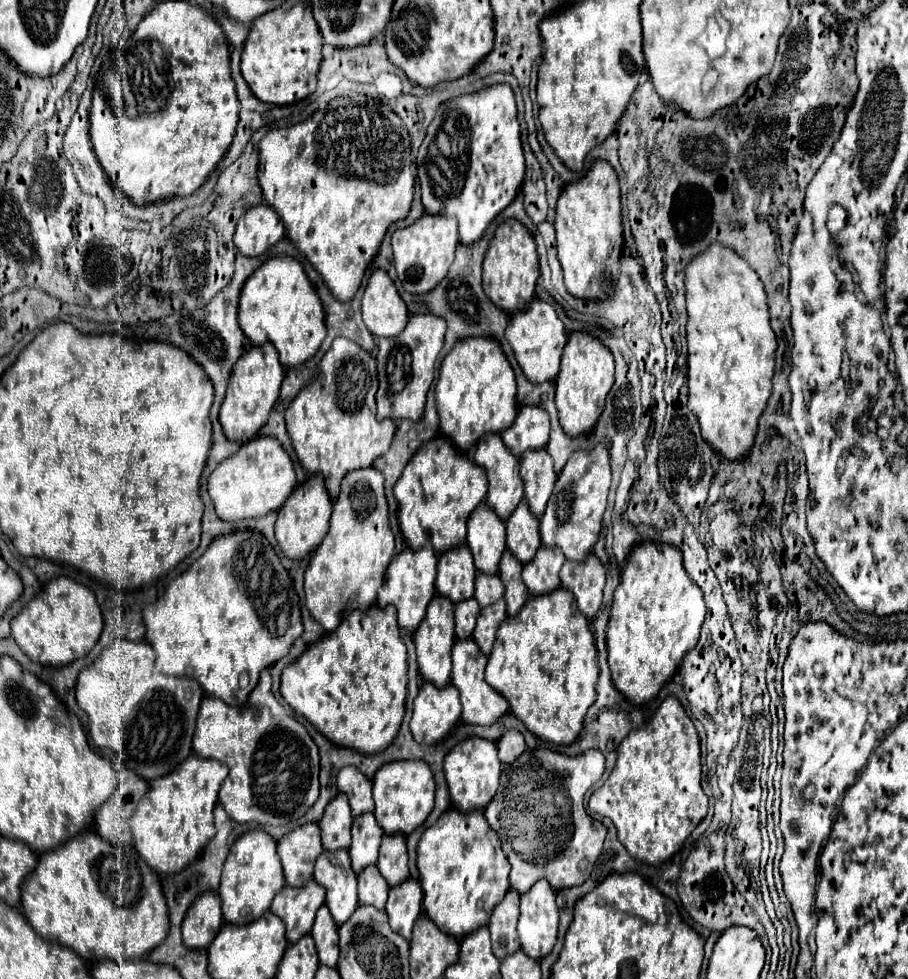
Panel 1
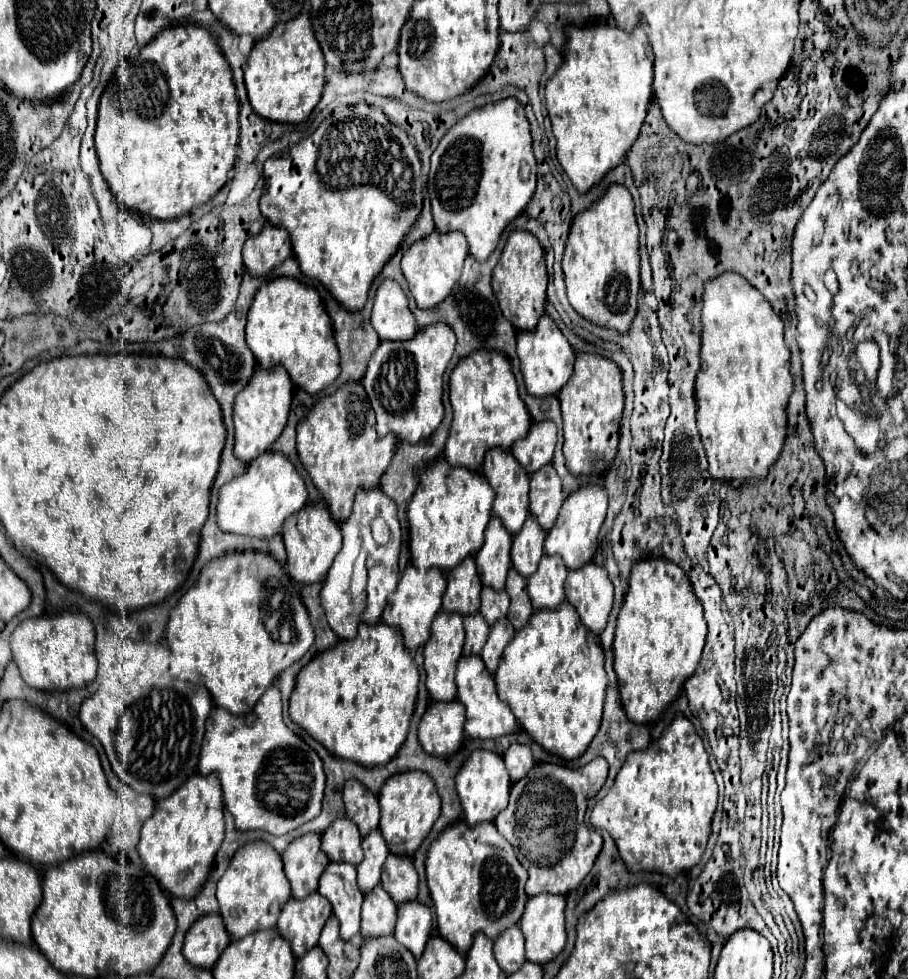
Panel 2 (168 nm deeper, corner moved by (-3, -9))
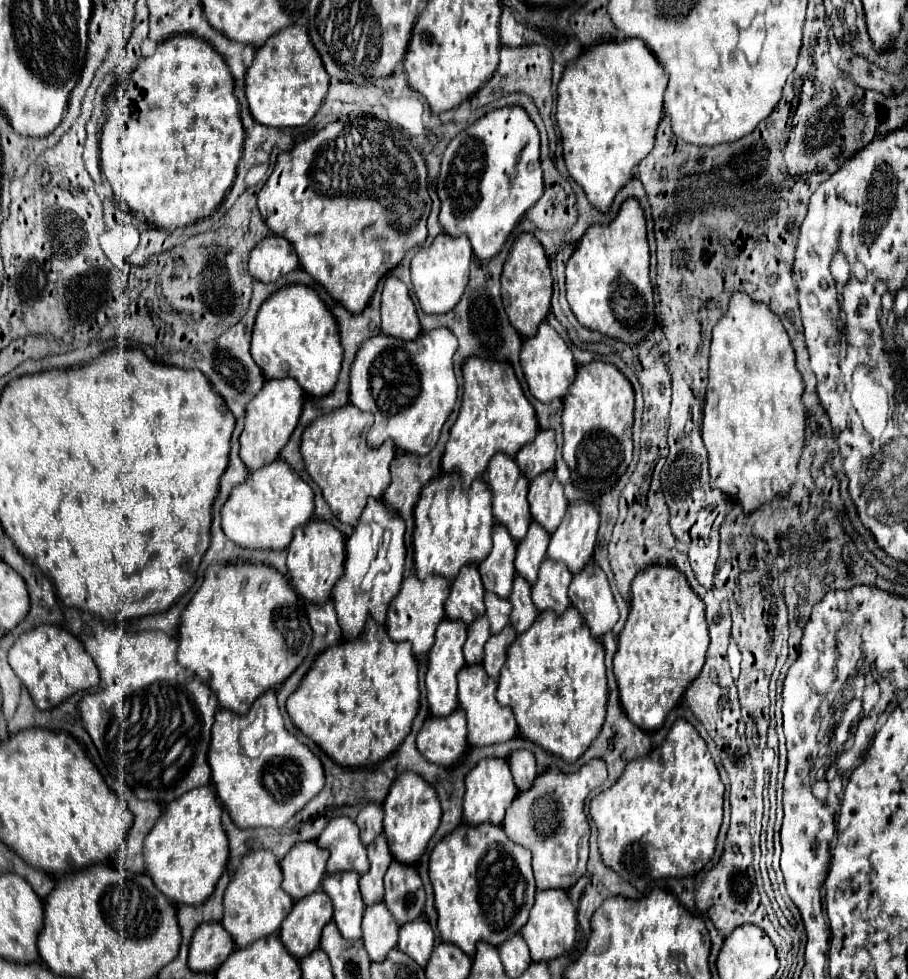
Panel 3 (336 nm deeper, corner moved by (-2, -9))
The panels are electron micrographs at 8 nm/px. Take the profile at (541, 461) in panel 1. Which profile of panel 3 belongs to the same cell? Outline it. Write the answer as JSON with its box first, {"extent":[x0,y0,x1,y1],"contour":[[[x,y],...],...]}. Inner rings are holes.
{"extent":[528,470,568,532],"contour":[[[554,470],[542,472],[530,482],[528,504],[532,518],[542,524],[548,532],[554,532],[554,528],[558,528],[568,508],[568,500],[564,498],[564,488],[556,480]]]}

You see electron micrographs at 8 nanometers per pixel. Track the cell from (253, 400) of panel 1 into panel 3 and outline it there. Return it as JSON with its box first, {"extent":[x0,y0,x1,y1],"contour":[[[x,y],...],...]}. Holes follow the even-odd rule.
{"extent":[240,378,304,472],"contour":[[[268,378],[258,396],[250,400],[250,404],[246,406],[246,426],[240,434],[240,458],[248,466],[248,470],[254,472],[278,458],[280,450],[284,448],[292,430],[298,424],[302,412],[302,400],[304,400],[302,388],[298,388],[298,382],[290,378],[280,380]]]}

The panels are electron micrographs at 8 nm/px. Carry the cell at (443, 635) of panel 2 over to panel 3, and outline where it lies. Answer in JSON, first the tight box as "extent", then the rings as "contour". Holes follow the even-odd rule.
{"extent":[426,618,466,716],"contour":[[[444,618],[438,624],[434,646],[428,652],[428,672],[426,672],[426,690],[428,690],[428,704],[434,716],[448,716],[458,708],[456,698],[456,674],[466,664],[462,656],[462,644],[466,640],[466,624],[462,620],[450,620]]]}

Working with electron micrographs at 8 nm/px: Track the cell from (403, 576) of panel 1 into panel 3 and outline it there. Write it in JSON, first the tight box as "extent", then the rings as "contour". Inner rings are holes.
{"extent":[386,576,450,654],"contour":[[[408,576],[388,608],[386,616],[388,636],[394,642],[410,642],[414,654],[426,654],[434,644],[436,626],[444,618],[444,602],[448,594],[450,594],[450,582],[444,580],[442,576],[428,576],[424,580]]]}

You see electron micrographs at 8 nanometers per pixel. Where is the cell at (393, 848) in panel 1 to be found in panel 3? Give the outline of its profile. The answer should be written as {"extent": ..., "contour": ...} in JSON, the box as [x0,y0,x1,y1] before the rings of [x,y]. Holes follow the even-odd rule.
{"extent":[384,862,426,926],"contour":[[[392,862],[384,876],[384,902],[394,914],[398,926],[416,920],[424,912],[426,892],[418,870],[412,864]]]}

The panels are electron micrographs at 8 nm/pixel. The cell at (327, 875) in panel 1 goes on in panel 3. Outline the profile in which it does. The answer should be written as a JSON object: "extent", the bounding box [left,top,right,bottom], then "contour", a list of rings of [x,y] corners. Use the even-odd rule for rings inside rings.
{"extent":[322,872,364,940],"contour":[[[336,872],[336,874],[328,874],[322,880],[322,890],[330,896],[332,904],[334,904],[334,922],[340,930],[340,934],[346,940],[358,940],[362,936],[362,914],[364,914],[364,902],[358,890],[358,874],[356,872]]]}

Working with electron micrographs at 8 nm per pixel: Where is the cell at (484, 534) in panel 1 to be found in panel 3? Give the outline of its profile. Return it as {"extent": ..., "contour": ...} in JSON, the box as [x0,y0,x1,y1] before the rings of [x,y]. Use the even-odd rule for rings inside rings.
{"extent":[478,524,516,598],"contour":[[[496,524],[492,532],[492,550],[480,562],[478,570],[482,574],[484,588],[498,594],[500,598],[508,598],[512,580],[514,580],[514,548],[516,542],[506,530],[506,526]]]}

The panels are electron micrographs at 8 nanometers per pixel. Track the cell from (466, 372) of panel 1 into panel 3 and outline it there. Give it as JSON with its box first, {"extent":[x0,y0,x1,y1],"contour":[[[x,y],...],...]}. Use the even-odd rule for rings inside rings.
{"extent":[442,358,538,484],"contour":[[[470,358],[462,366],[462,406],[456,424],[450,428],[450,438],[442,456],[442,470],[460,470],[464,484],[472,484],[484,474],[486,464],[494,452],[506,452],[516,456],[518,448],[530,444],[538,434],[538,422],[534,408],[526,400],[514,370],[508,362],[490,362],[482,358]]]}

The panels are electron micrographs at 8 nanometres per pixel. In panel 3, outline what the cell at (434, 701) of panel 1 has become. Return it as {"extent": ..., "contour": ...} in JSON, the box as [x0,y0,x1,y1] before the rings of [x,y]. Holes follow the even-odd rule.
{"extent":[416,708,468,766],"contour":[[[456,708],[450,716],[428,716],[416,736],[416,748],[436,766],[452,766],[468,750],[462,708]]]}

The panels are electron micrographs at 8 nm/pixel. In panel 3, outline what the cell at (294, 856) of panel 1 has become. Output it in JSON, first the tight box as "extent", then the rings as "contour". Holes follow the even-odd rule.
{"extent":[282,842,328,900],"contour":[[[298,842],[282,858],[282,888],[294,898],[300,900],[320,888],[320,882],[326,874],[328,852],[318,848],[316,842]]]}

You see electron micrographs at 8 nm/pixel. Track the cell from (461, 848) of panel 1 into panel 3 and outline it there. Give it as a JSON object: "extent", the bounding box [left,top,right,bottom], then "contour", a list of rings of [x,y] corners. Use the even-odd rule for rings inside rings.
{"extent":[430,824,536,956],"contour":[[[460,824],[446,834],[430,854],[440,938],[474,956],[478,940],[498,946],[518,934],[528,920],[536,894],[530,858],[530,852],[514,844],[496,824]]]}

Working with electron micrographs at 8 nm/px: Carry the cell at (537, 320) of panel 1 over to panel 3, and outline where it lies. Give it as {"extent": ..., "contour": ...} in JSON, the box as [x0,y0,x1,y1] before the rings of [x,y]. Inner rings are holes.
{"extent":[520,320,576,402],"contour":[[[546,320],[538,326],[536,336],[524,340],[522,354],[520,354],[520,366],[522,366],[524,378],[528,382],[530,394],[540,402],[552,402],[556,398],[564,398],[564,394],[576,374],[576,362],[574,362],[570,348]]]}

